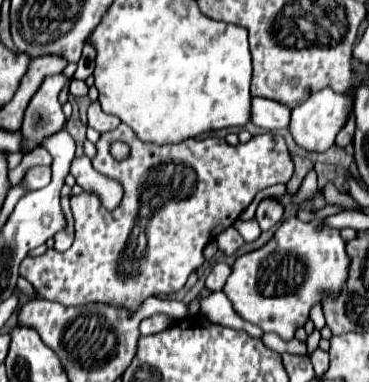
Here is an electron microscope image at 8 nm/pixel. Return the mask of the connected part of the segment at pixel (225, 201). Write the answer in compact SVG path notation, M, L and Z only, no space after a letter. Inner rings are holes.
M125 123L101 135L101 139L97 141L97 157L93 159L93 167L105 177L121 183L123 199L117 209L109 211L99 205L101 201L93 191L73 195L71 211L77 225L73 245L63 253L47 249L39 257L23 259L19 273L37 289L39 297L47 301L55 301L65 307L105 303L127 309L131 313L139 309L139 305L147 297L177 293L185 285L187 277L203 265L205 245L211 243L219 233L235 225L239 215L249 207L259 191L275 183L287 183L295 171L289 149L283 137L277 133L255 135L249 143L241 143L239 153L235 153L235 147L227 145L225 139L219 137L187 139L183 143L165 145L145 143ZM117 141L129 145L131 153L127 159L119 161L111 155L109 147Z

